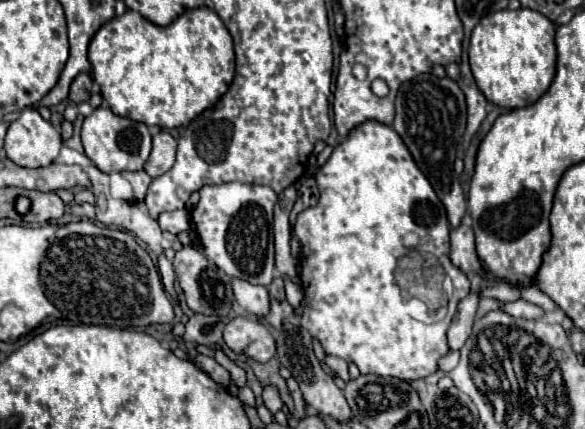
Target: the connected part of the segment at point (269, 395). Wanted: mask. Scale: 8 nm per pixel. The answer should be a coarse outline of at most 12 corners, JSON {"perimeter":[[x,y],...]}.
{"perimeter":[[263,387],[263,401],[271,413],[283,407],[279,389]]}

